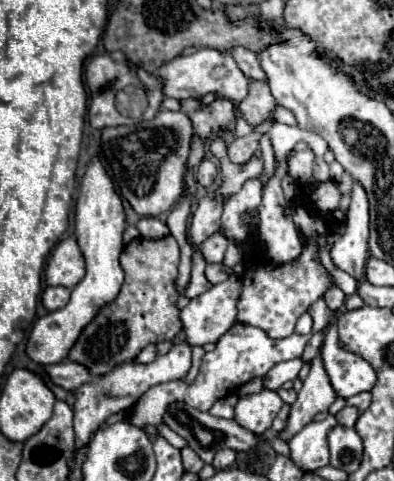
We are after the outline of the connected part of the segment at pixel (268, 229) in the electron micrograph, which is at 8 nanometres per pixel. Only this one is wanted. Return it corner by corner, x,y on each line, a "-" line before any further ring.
277,162
274,178
264,184
264,198
260,206
260,236
272,260
290,262
300,250
302,242
292,222
290,206
282,194
281,179
287,171
287,162

